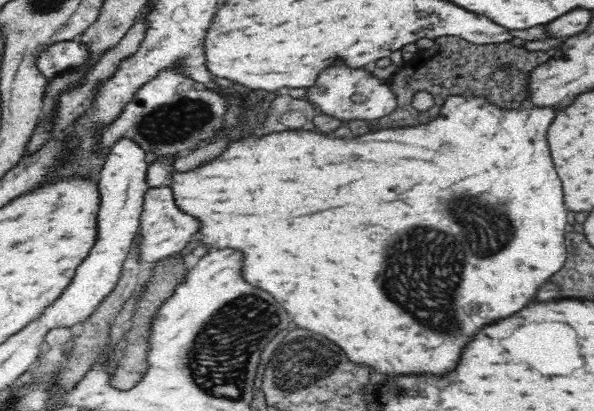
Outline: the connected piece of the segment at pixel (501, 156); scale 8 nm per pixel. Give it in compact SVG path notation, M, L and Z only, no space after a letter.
M450 95L445 98L443 105L439 107L439 117L435 117L433 121L429 121L427 125L417 125L417 127L399 127L399 129L381 129L381 131L373 131L361 137L329 137L317 131L281 131L281 133L269 133L265 137L247 137L241 139L239 143L231 143L227 147L227 151L223 151L223 155L215 157L213 161L193 169L193 171L183 171L183 173L173 173L171 175L171 191L175 197L175 203L179 205L179 209L187 215L193 215L201 221L201 229L199 229L199 243L209 247L209 249L235 249L243 253L243 279L267 293L271 293L285 309L287 313L291 313L293 321L297 327L314 331L329 338L333 343L337 344L346 353L346 356L355 364L363 364L367 367L374 367L376 372L384 373L386 377L393 377L399 373L433 373L433 375L445 375L451 373L459 361L459 355L465 347L465 343L471 339L471 335L475 331L479 331L481 327L487 327L503 317L513 315L515 311L523 309L535 295L535 291L549 281L549 277L553 273L557 273L559 269L564 266L566 262L567 248L566 248L566 227L569 225L571 216L567 211L567 206L564 204L562 181L559 175L555 173L551 155L549 155L549 145L547 145L547 129L551 125L551 121L555 119L555 111L549 107L525 107L525 109L507 109L501 108L491 100L481 96L465 96L465 95Z

